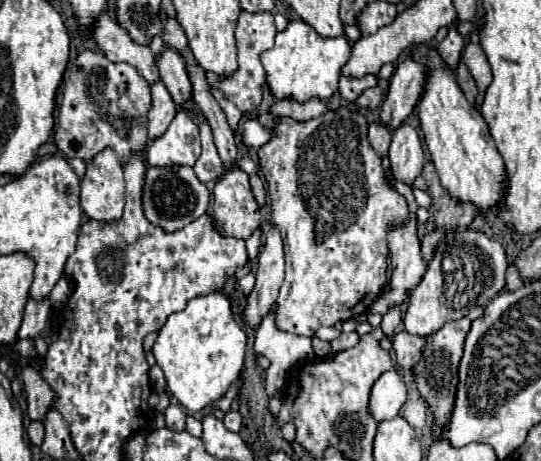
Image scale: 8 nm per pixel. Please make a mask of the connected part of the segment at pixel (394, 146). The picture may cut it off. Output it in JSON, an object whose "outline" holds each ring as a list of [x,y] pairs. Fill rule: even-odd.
{"outline":[[[401,124],[393,132],[389,160],[391,160],[395,180],[411,186],[415,178],[421,174],[425,164],[423,146],[415,128],[411,128],[409,124]]]}

